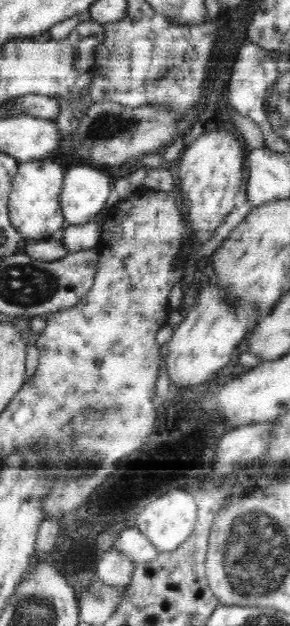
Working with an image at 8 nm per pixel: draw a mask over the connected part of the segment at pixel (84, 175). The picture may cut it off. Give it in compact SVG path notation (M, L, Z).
M87 162L66 169L60 195L64 220L69 225L90 222L106 209L113 183L106 171Z

